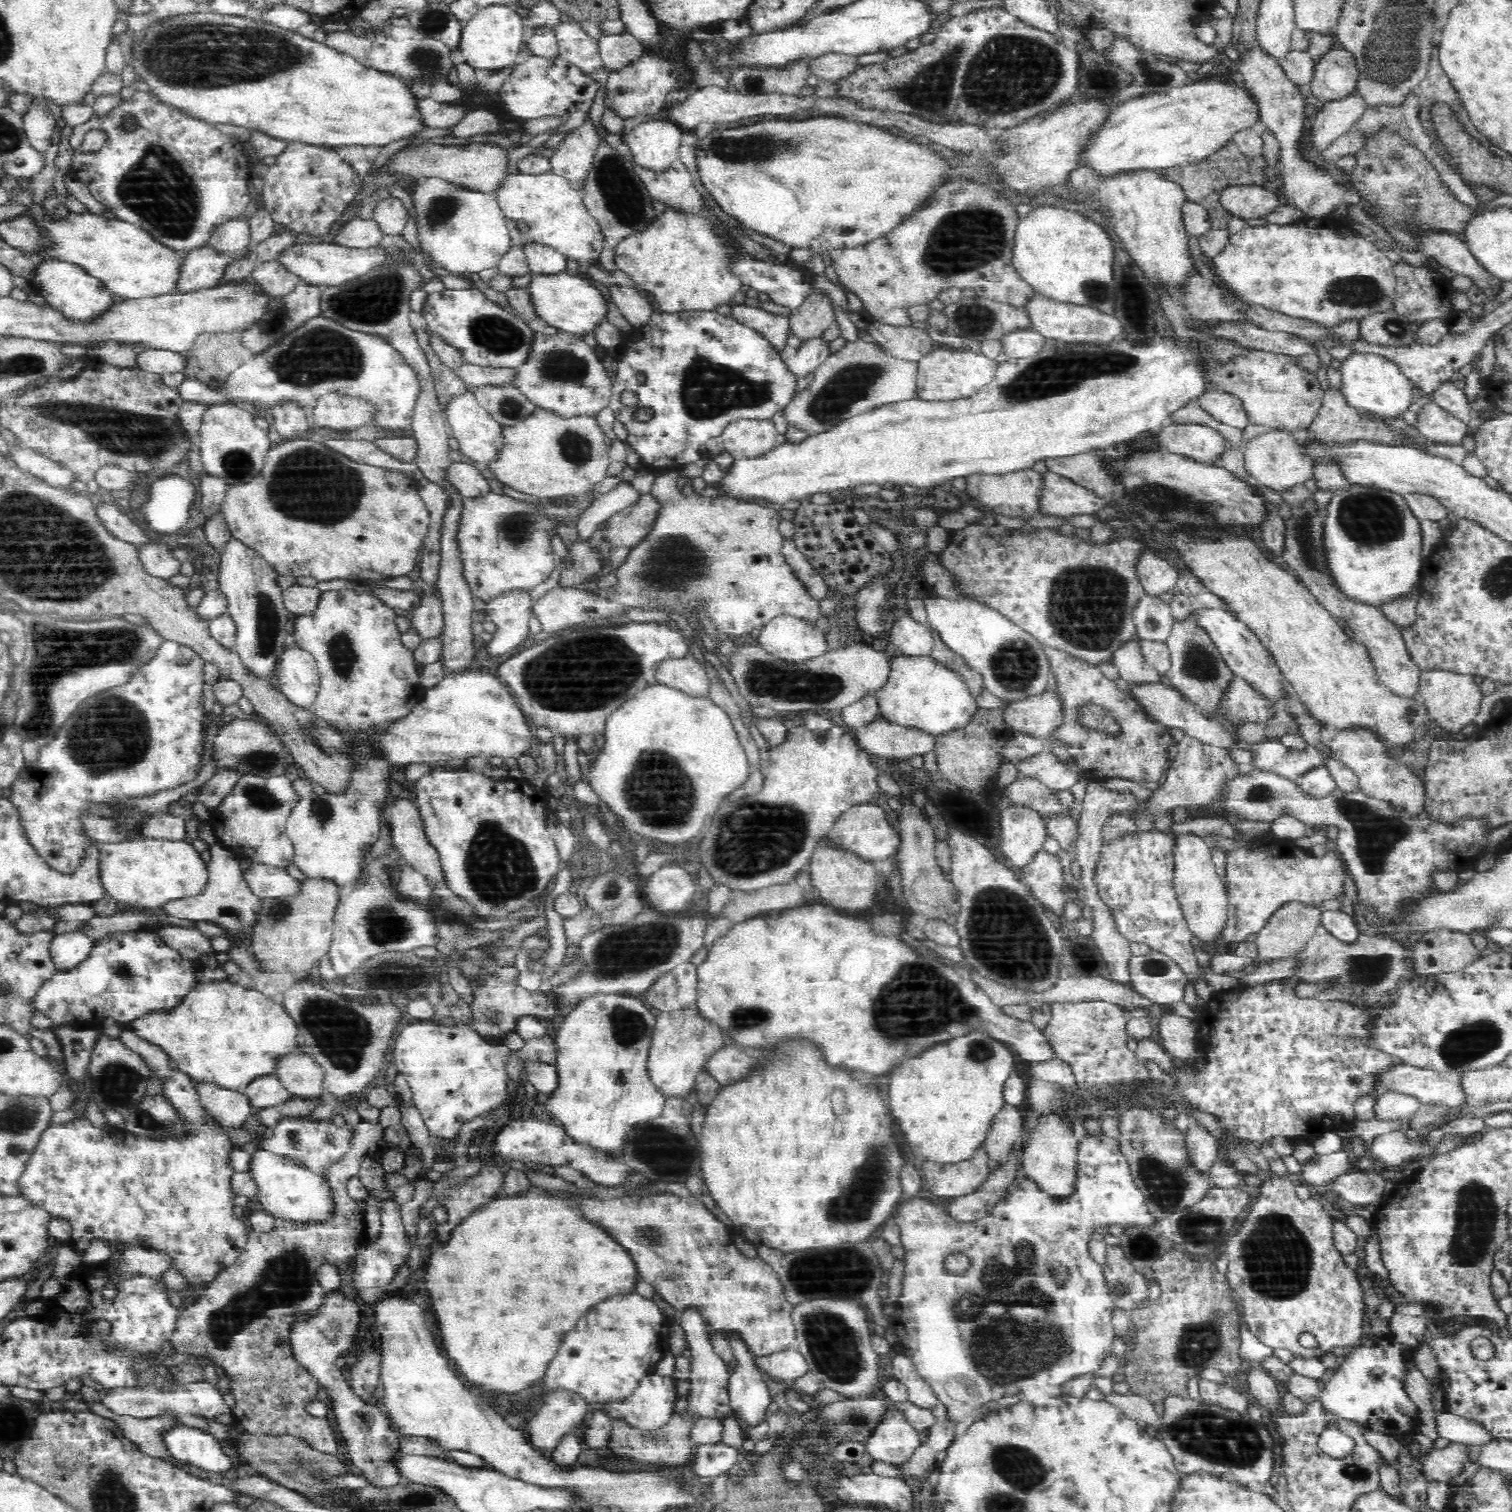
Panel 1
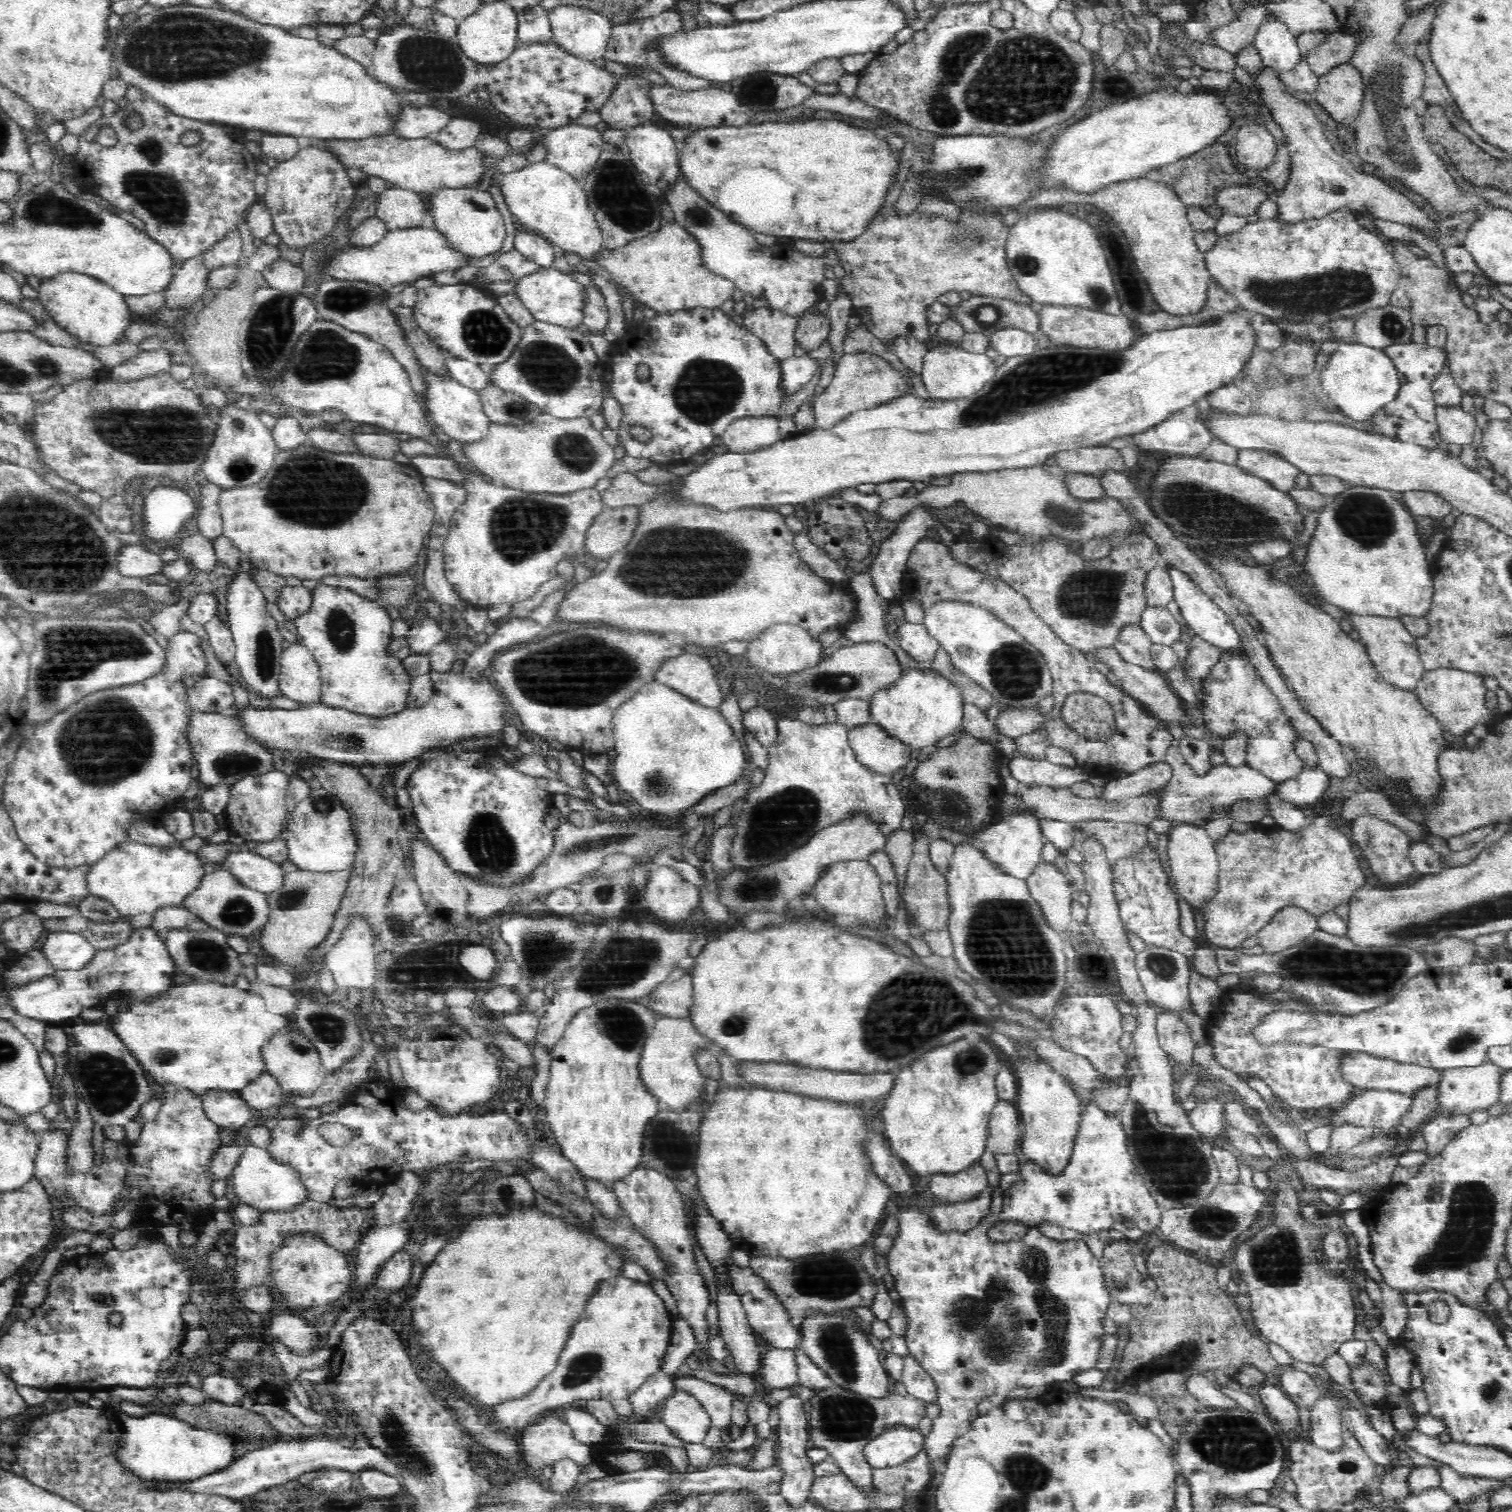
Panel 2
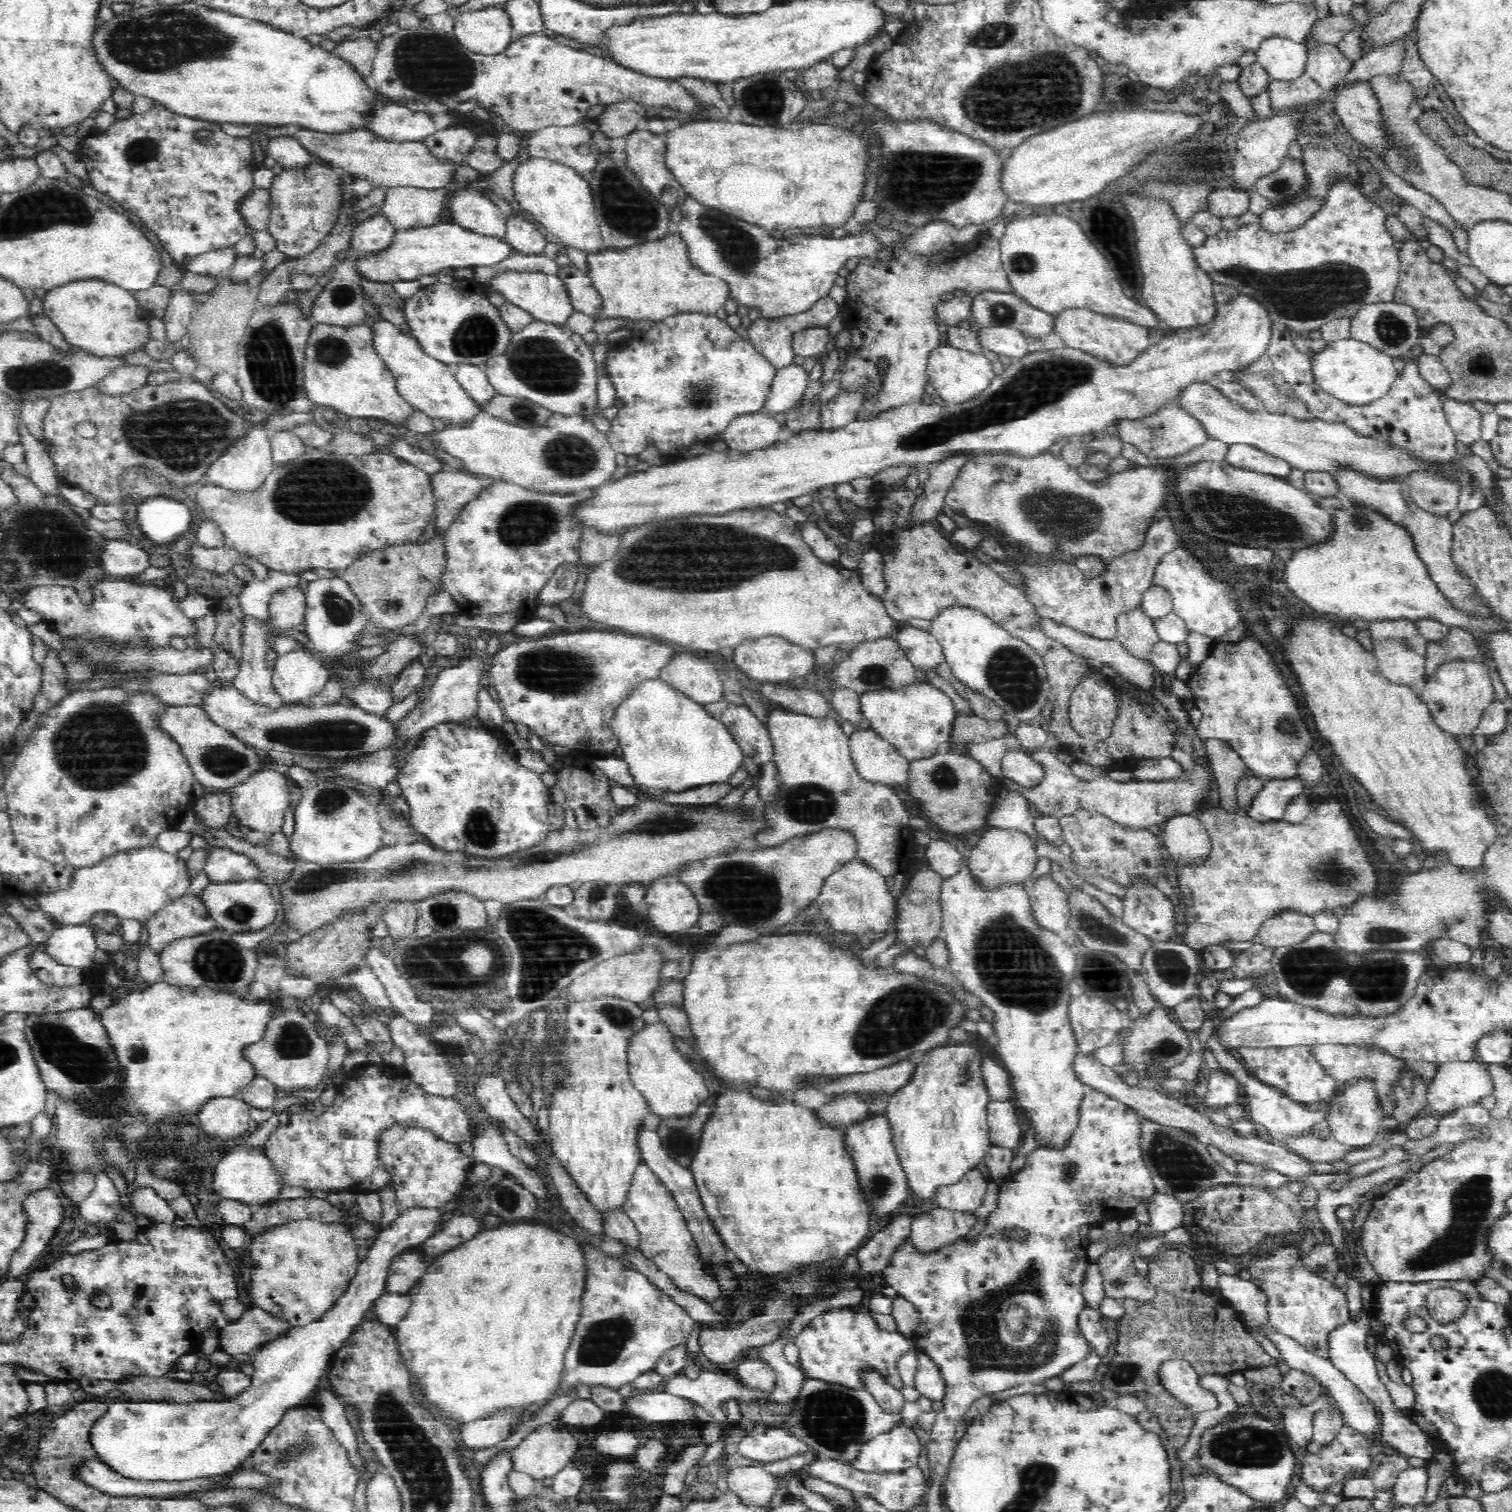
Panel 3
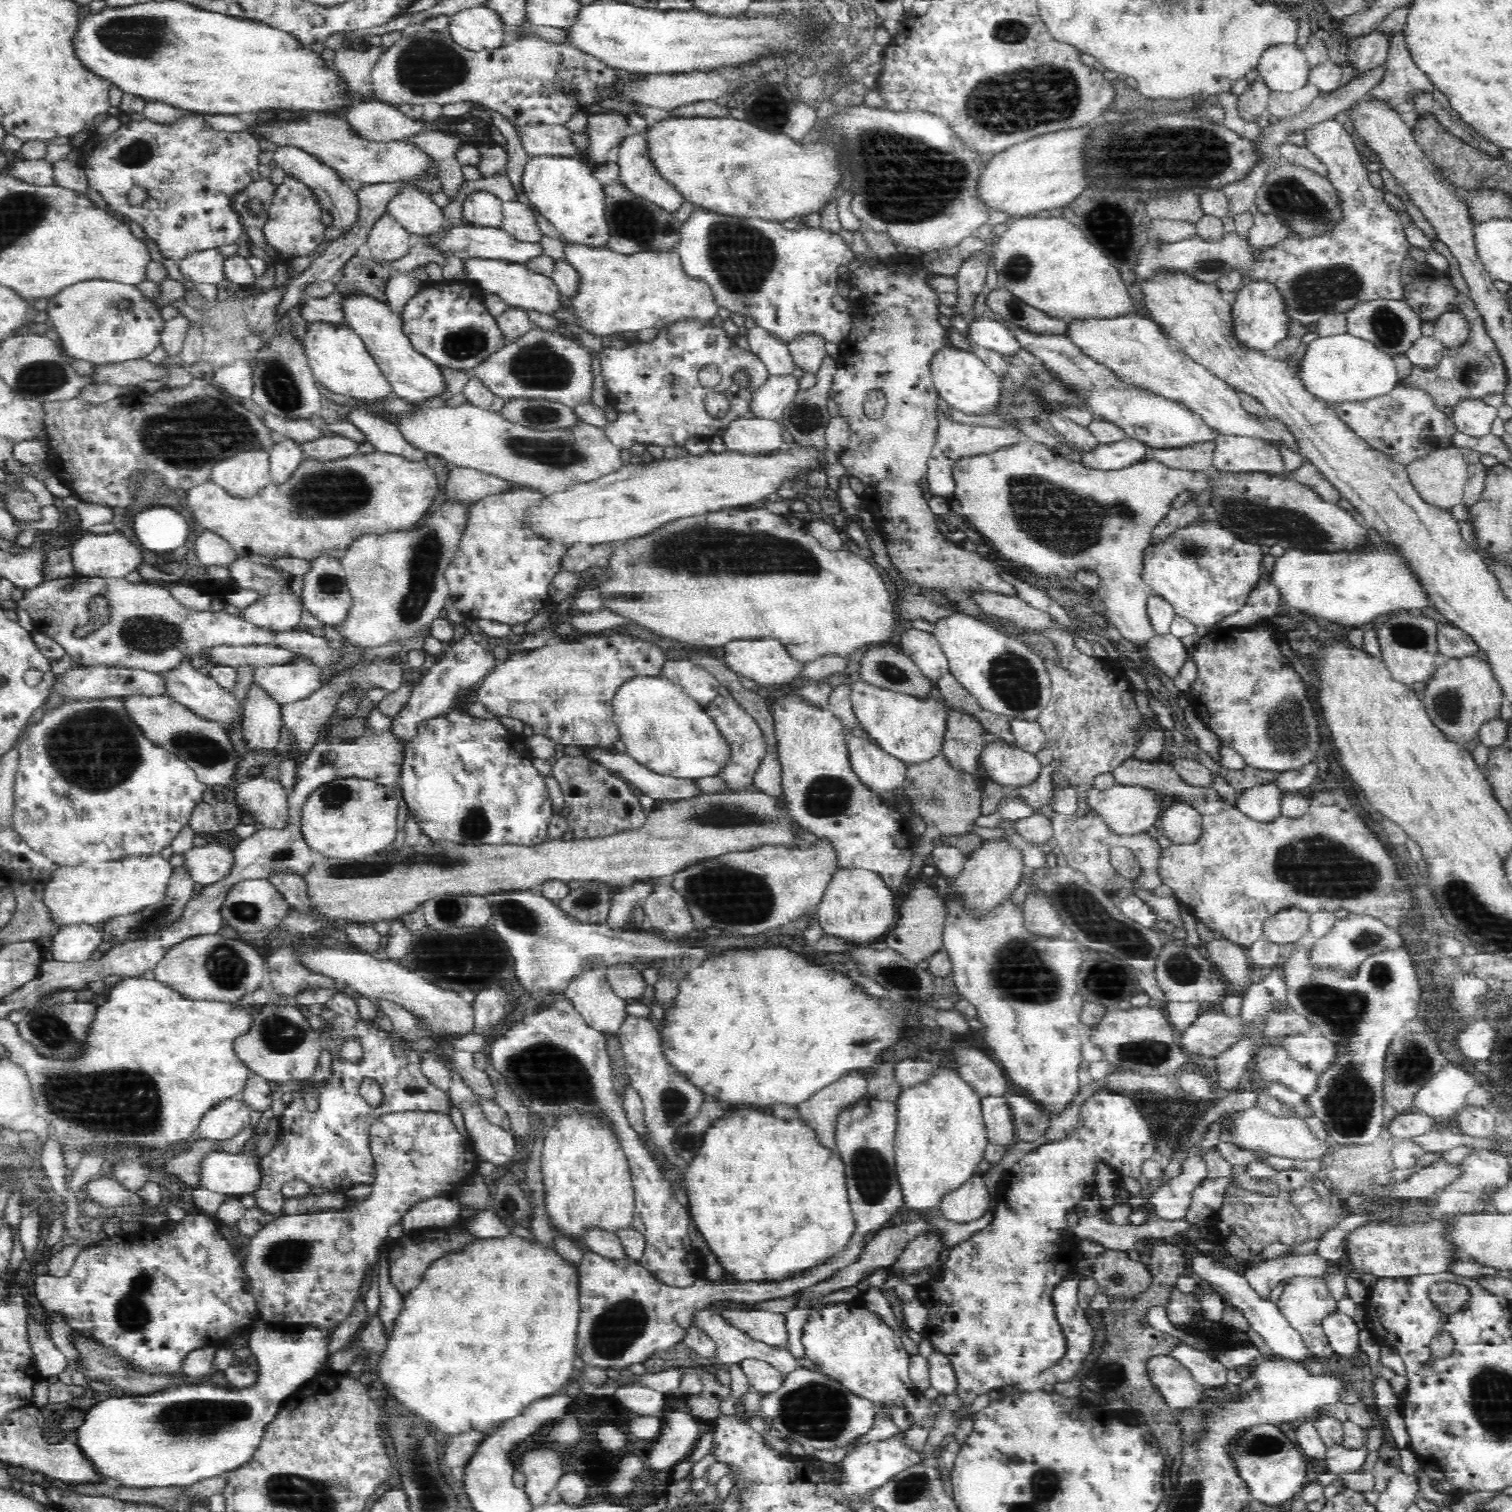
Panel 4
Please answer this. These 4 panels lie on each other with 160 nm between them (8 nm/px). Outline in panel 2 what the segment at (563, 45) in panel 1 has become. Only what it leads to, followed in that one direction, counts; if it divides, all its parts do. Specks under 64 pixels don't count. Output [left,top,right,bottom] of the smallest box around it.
[549,6,612,62]

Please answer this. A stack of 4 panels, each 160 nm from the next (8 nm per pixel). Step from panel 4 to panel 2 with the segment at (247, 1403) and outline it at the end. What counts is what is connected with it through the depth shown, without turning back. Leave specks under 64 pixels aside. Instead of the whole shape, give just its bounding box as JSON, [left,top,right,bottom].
[121,1222,411,1479]

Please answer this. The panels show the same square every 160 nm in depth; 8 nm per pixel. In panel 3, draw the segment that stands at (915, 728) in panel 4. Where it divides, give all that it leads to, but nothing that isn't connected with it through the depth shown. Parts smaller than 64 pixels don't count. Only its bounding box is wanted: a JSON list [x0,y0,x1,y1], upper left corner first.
[861,680,959,759]

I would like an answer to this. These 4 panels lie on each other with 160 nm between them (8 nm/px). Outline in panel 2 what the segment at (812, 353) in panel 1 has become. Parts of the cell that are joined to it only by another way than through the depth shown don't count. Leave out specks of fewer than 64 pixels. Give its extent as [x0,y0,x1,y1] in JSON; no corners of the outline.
[781,356,821,395]

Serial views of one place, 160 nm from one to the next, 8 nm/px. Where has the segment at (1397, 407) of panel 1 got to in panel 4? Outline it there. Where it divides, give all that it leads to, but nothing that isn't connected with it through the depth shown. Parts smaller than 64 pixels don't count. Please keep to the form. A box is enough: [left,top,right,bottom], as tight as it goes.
[1302,334,1398,402]

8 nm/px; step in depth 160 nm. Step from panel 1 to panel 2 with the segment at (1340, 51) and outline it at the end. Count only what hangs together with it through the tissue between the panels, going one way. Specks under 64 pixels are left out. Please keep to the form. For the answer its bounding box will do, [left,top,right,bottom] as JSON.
[1313,61,1362,120]

